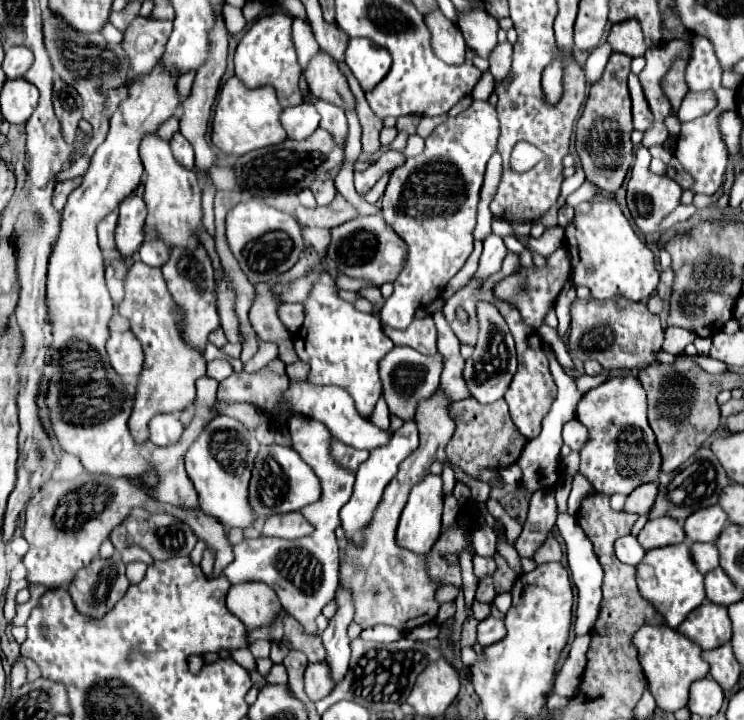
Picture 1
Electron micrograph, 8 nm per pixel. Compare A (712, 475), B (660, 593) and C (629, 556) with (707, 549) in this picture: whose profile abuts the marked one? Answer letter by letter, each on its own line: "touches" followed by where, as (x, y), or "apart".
A: apart
B: touches (693, 560)
C: apart

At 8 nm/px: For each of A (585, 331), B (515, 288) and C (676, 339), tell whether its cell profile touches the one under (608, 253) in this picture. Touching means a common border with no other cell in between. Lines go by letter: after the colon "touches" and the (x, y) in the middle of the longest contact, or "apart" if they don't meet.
A: touches (618, 297)
B: touches (570, 266)
C: apart

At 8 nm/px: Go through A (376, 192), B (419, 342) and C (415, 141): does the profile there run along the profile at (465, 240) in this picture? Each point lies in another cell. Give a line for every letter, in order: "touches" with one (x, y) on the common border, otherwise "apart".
A: touches (385, 187)
B: touches (398, 328)
C: touches (419, 153)

